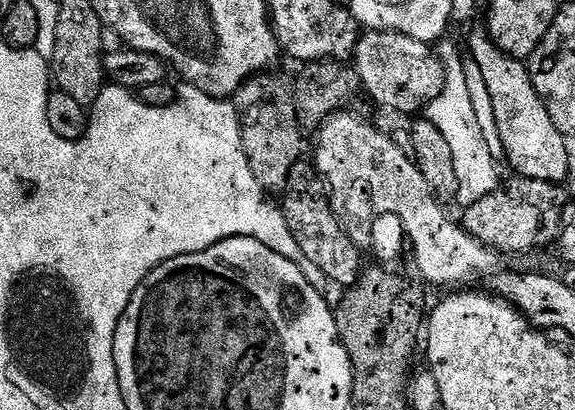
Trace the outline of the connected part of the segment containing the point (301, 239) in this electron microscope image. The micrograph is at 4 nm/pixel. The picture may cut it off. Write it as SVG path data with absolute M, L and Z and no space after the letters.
M298 160L293 163L290 175L286 178L286 195L280 201L280 209L286 218L286 226L296 236L300 252L333 280L339 288L349 288L358 280L364 269L362 258L358 255L359 247L346 233L343 223L330 205L328 191L318 176L318 171L309 161Z

